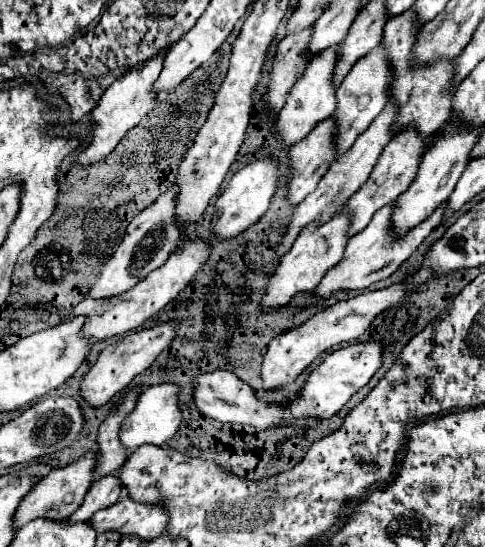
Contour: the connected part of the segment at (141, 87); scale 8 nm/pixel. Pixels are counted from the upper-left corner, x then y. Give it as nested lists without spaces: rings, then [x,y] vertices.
[[[163,49],[161,53],[157,53],[157,57],[139,63],[135,69],[129,69],[127,75],[121,75],[101,97],[99,105],[95,107],[95,111],[91,113],[93,123],[97,125],[93,129],[93,139],[89,143],[89,147],[85,151],[81,151],[81,155],[77,157],[79,165],[91,165],[95,161],[101,161],[105,155],[109,155],[117,143],[123,139],[123,135],[133,129],[149,111],[151,111],[151,103],[157,101],[157,91],[155,91],[155,81],[159,79],[159,73],[163,69],[163,61],[165,61],[167,49]]]

